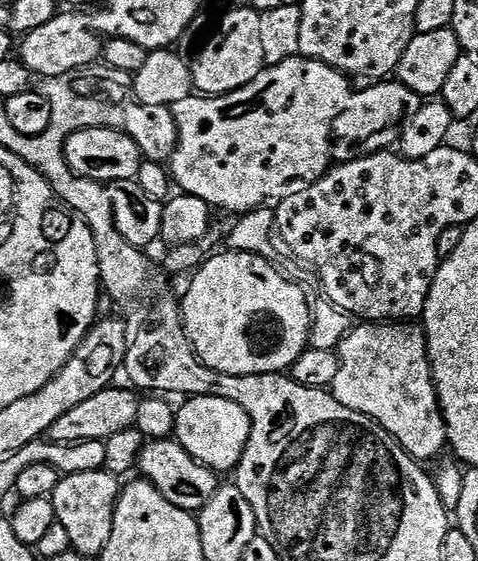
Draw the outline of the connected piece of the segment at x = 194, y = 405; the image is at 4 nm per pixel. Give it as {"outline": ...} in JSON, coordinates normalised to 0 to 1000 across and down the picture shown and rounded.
{"outline":[[[397,706],[397,711],[368,731],[364,749],[364,774],[391,806],[414,824],[439,832],[450,841],[467,841],[464,838],[487,840],[498,829],[498,822],[506,816],[506,807],[515,802],[515,793],[523,783],[523,745],[510,734],[510,727],[502,727],[502,720],[494,720],[475,709],[458,709],[454,706],[437,706],[439,709],[406,709],[414,706]]]}

